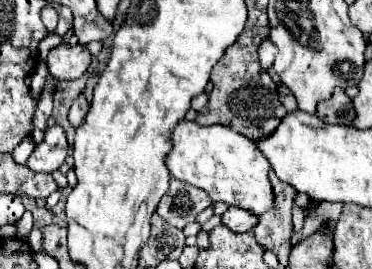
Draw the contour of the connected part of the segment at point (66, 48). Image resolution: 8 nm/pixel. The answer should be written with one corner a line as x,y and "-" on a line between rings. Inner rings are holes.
57,45
49,51
47,69
57,81
79,79
91,63
91,53
85,45

